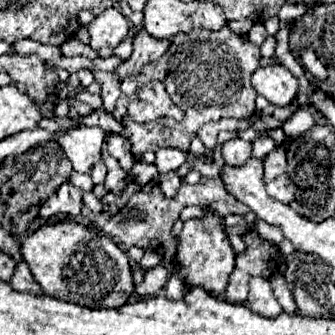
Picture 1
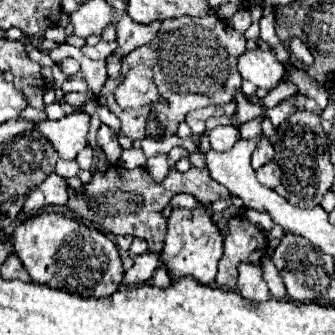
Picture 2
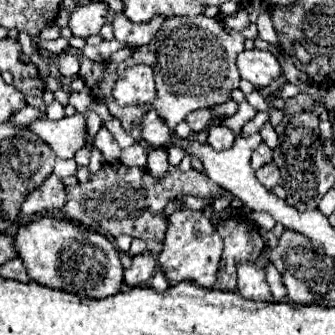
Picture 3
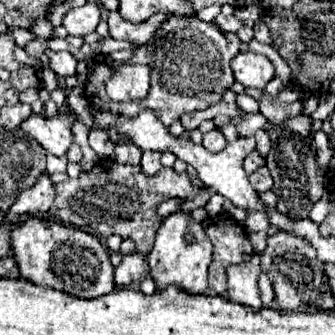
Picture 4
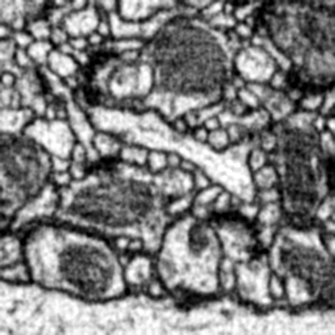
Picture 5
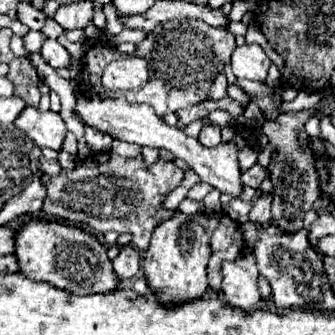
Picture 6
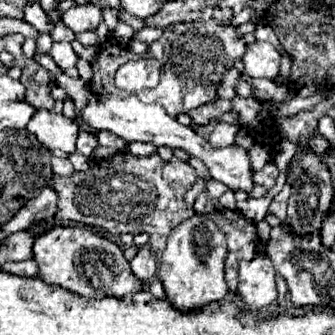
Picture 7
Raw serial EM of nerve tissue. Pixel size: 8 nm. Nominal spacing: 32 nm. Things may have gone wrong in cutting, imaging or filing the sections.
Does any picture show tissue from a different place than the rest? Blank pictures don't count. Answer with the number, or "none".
none

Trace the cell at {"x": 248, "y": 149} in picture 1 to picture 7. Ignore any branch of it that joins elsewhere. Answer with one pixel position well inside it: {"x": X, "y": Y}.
{"x": 223, "y": 136}

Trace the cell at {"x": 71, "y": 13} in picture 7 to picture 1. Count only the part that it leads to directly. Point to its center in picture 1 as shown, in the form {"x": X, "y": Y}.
{"x": 110, "y": 29}

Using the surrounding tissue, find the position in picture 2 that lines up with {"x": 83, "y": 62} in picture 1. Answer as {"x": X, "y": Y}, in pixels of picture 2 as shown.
{"x": 70, "y": 50}

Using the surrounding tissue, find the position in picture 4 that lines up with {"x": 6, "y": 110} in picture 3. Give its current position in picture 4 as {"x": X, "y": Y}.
{"x": 1, "y": 106}

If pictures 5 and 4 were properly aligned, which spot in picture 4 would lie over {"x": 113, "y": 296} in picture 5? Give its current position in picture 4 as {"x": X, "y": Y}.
{"x": 103, "y": 295}

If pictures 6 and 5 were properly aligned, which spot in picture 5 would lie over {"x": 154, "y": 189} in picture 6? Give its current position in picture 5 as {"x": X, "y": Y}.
{"x": 163, "y": 194}

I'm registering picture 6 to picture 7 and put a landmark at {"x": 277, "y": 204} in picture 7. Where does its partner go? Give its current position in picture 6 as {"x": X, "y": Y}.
{"x": 261, "y": 206}

